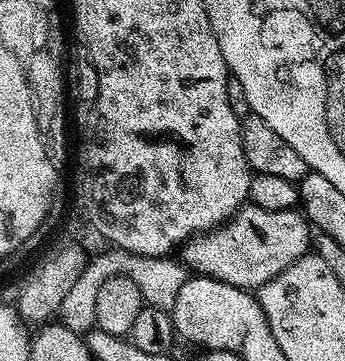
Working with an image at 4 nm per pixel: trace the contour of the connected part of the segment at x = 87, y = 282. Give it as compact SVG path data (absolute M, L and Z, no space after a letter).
M106 248L95 259L88 261L84 265L82 272L77 276L77 284L69 288L65 295L65 300L59 306L58 317L62 325L69 327L75 334L88 335L96 329L95 317L97 316L97 292L101 292L101 284L105 280L114 278L128 278L137 284L141 292L144 303L153 308L161 308L165 311L171 311L173 304L177 300L177 292L181 292L181 284L185 284L189 277L189 271L182 261L174 257L164 256L141 256L128 250L118 248Z

